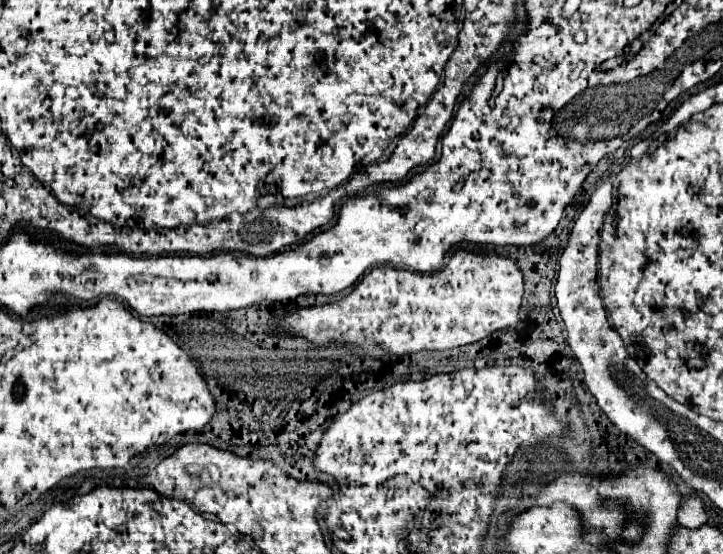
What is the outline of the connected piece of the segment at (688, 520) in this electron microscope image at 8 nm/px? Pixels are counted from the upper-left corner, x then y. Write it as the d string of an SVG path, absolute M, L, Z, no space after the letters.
M689 498L679 508L679 524L685 528L699 528L701 524L707 524L707 514L703 508L703 502L699 498Z

